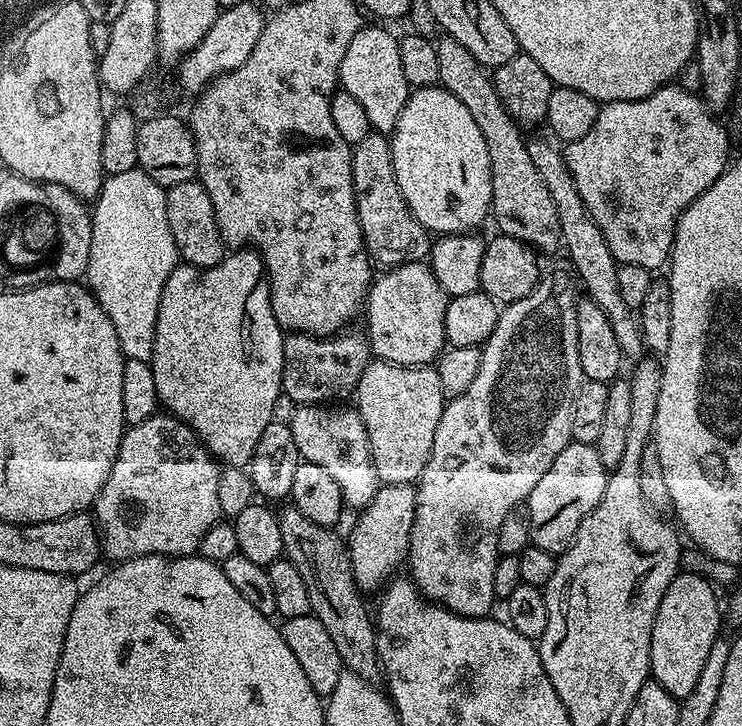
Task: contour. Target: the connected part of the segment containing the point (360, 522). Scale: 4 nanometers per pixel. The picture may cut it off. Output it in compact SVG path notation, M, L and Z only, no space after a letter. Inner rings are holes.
M385 484L380 486L371 502L359 509L356 525L352 533L347 533L346 543L350 562L354 570L356 585L361 593L375 593L397 575L396 567L403 565L408 558L410 530L414 526L416 509L416 489L410 484Z

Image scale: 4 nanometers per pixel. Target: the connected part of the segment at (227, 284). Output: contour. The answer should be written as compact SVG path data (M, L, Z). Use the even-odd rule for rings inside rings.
M232 250L225 255L213 268L196 268L193 264L177 263L176 268L166 280L162 290L162 298L158 302L158 318L154 326L154 350L151 366L154 370L154 383L158 389L161 405L171 415L176 416L184 424L189 424L213 457L221 465L229 468L244 468L252 460L254 450L258 446L258 438L262 438L262 430L274 422L272 416L276 412L276 403L282 400L282 370L284 369L284 338L285 331L274 318L274 310L270 302L268 278L264 271L264 259L255 250Z

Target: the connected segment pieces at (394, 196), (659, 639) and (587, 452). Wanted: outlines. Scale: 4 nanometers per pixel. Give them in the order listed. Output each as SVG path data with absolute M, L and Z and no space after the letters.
M373 130L368 133L366 138L362 138L362 142L353 144L350 170L354 182L354 198L358 210L358 222L362 226L364 248L368 251L369 257L377 265L384 264L383 266L415 264L423 261L430 252L430 233L427 228L423 228L414 218L414 214L408 208L406 198L398 186L398 178L394 174L391 139L385 133Z
M680 570L670 582L666 594L662 594L662 602L652 627L648 666L651 679L671 696L683 698L690 694L701 677L702 666L710 655L710 648L721 635L722 604L716 601L712 584L713 581L707 576Z
M570 443L550 462L550 470L542 474L538 486L530 490L526 501L528 538L533 548L541 548L559 554L572 543L578 534L578 526L602 502L606 490L609 469L604 467L598 450L591 444Z

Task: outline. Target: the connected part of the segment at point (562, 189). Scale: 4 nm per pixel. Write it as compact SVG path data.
M532 137L526 142L527 153L533 159L534 166L538 169L538 174L542 175L542 180L546 184L558 212L561 243L570 256L570 260L576 270L575 275L585 288L585 295L603 310L610 322L614 338L618 341L618 346L623 355L630 360L637 360L645 353L644 341L641 338L637 317L626 306L622 296L618 294L617 270L619 265L610 254L609 247L606 246L605 236L598 229L591 215L585 209L581 194L577 189L573 176L565 164L563 153L557 150L546 140Z

